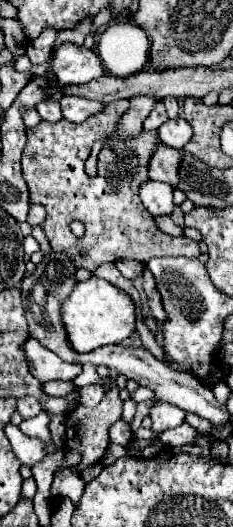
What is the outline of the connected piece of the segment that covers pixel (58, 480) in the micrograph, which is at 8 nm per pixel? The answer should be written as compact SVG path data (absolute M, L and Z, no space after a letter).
M60 468L54 474L50 494L52 494L52 498L68 496L70 500L74 500L74 504L78 504L80 496L84 494L84 480L78 474L74 474L70 468Z

